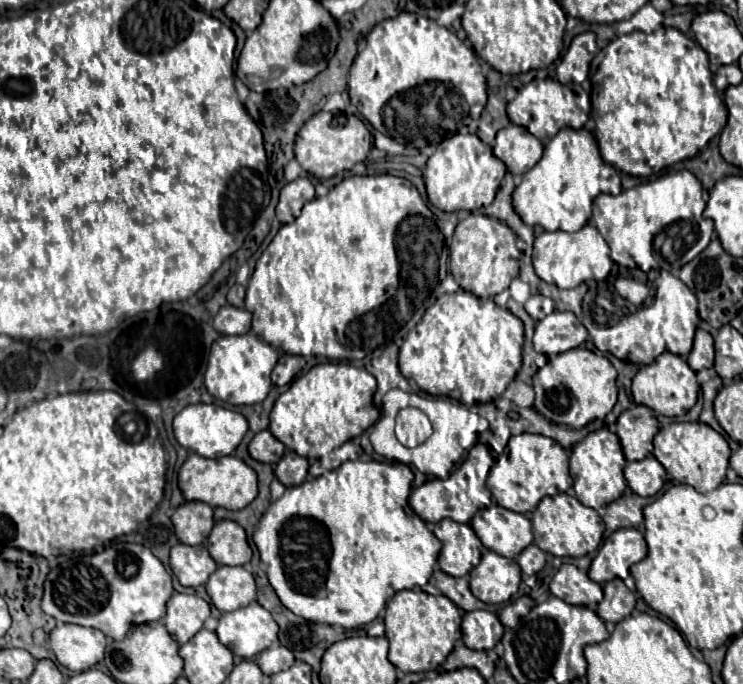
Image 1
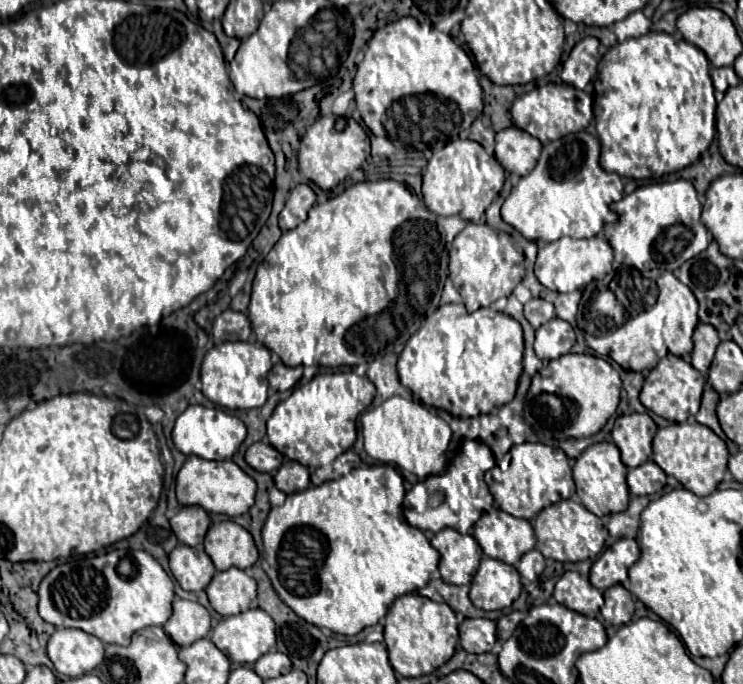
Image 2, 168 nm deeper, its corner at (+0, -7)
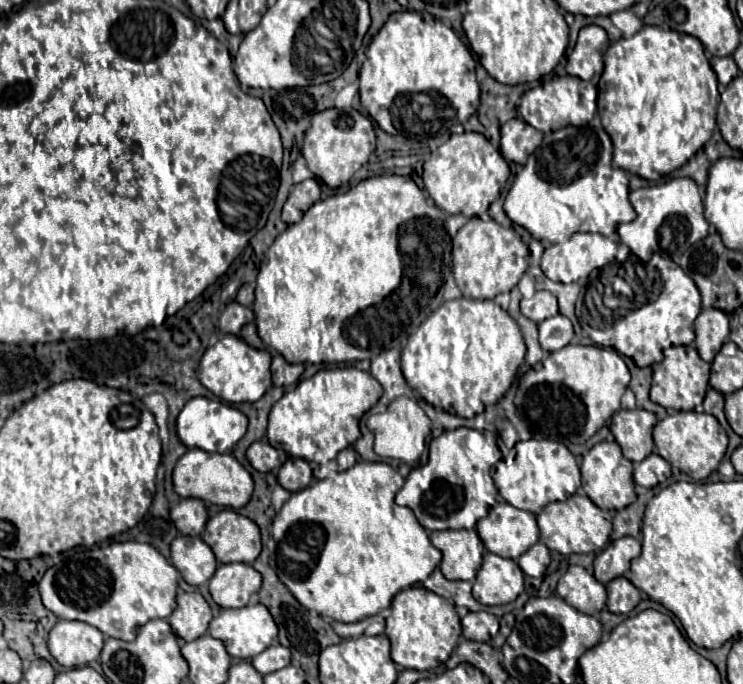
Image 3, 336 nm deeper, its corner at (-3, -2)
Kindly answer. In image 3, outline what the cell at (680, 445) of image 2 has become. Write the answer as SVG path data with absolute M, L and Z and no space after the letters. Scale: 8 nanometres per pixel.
M673 412L653 428L653 440L657 454L665 458L671 466L689 474L693 480L705 480L711 472L717 470L721 458L727 450L727 432L717 422L715 416L705 412Z

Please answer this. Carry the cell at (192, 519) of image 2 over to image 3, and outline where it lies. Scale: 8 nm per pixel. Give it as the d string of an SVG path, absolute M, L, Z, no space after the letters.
M183 498L171 508L171 520L187 536L199 536L207 522L207 508L199 498Z

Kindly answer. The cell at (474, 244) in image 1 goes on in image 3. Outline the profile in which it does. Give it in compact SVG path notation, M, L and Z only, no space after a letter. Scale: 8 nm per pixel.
M469 218L467 224L453 238L453 276L465 298L495 298L501 292L511 292L527 270L527 246L521 236L503 228L495 220L483 222L481 218Z

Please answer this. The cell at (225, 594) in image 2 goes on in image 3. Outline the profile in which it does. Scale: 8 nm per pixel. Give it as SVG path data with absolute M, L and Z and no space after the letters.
M219 564L209 580L209 592L221 608L243 608L261 588L261 574L249 564Z

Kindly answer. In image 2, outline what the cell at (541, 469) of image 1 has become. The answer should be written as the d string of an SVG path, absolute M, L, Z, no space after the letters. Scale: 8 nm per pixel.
M544 443L512 445L503 459L485 474L485 481L496 506L520 519L534 519L546 505L564 501L574 493L572 469L566 453Z

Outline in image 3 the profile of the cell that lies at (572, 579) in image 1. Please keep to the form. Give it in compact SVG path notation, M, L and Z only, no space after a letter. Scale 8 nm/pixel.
M569 566L567 574L557 584L557 594L583 614L599 618L599 612L605 608L605 586L595 580L583 566Z

